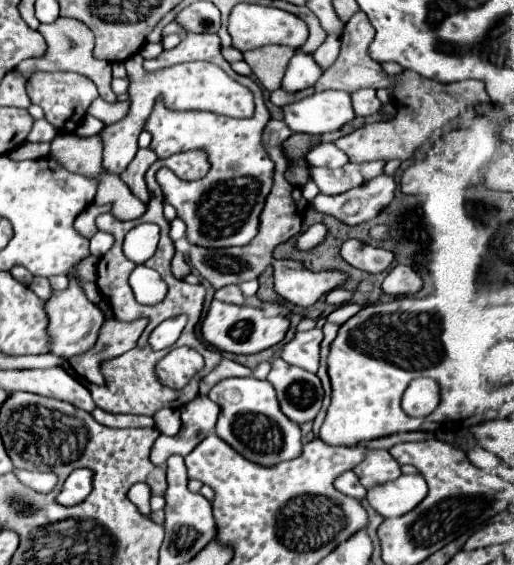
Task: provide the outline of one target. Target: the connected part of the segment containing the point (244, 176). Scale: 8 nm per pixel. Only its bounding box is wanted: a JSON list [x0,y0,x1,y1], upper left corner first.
[143,35,273,247]

